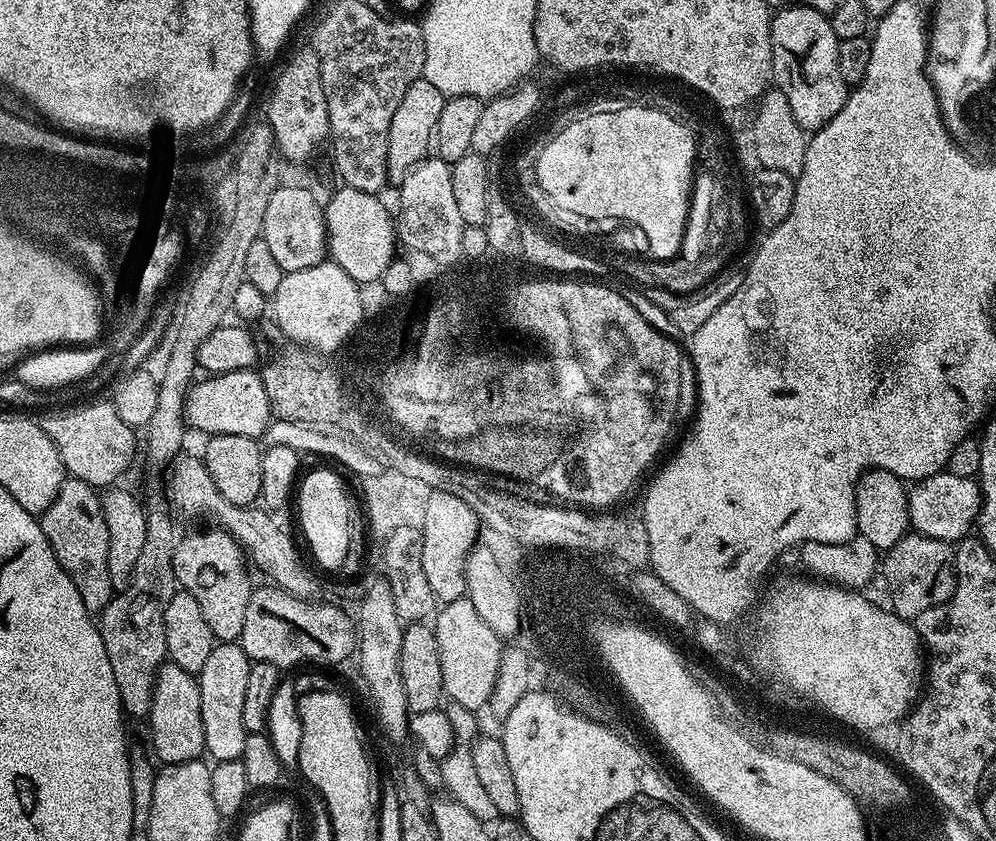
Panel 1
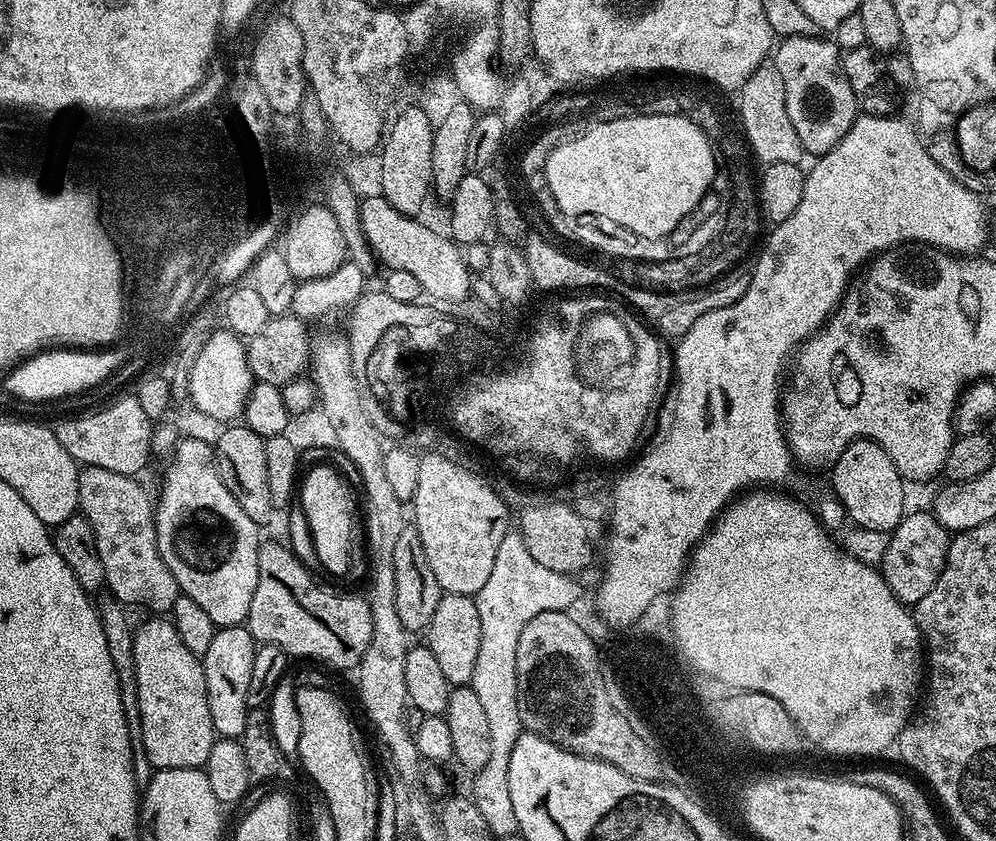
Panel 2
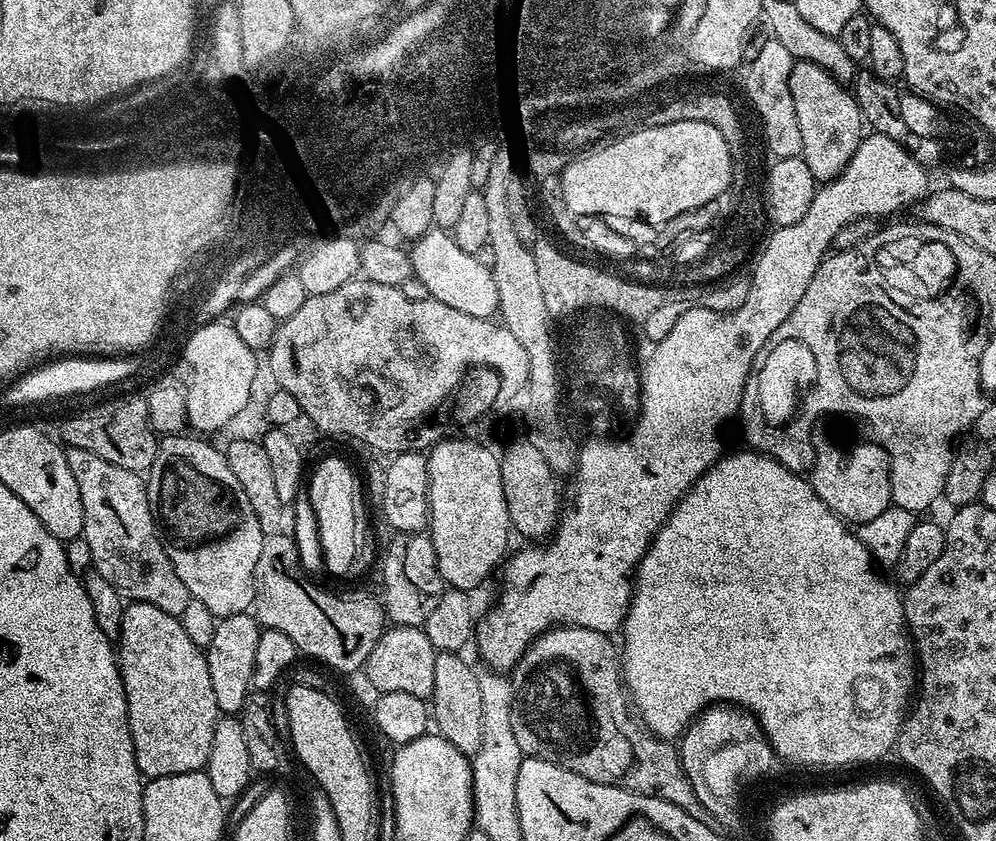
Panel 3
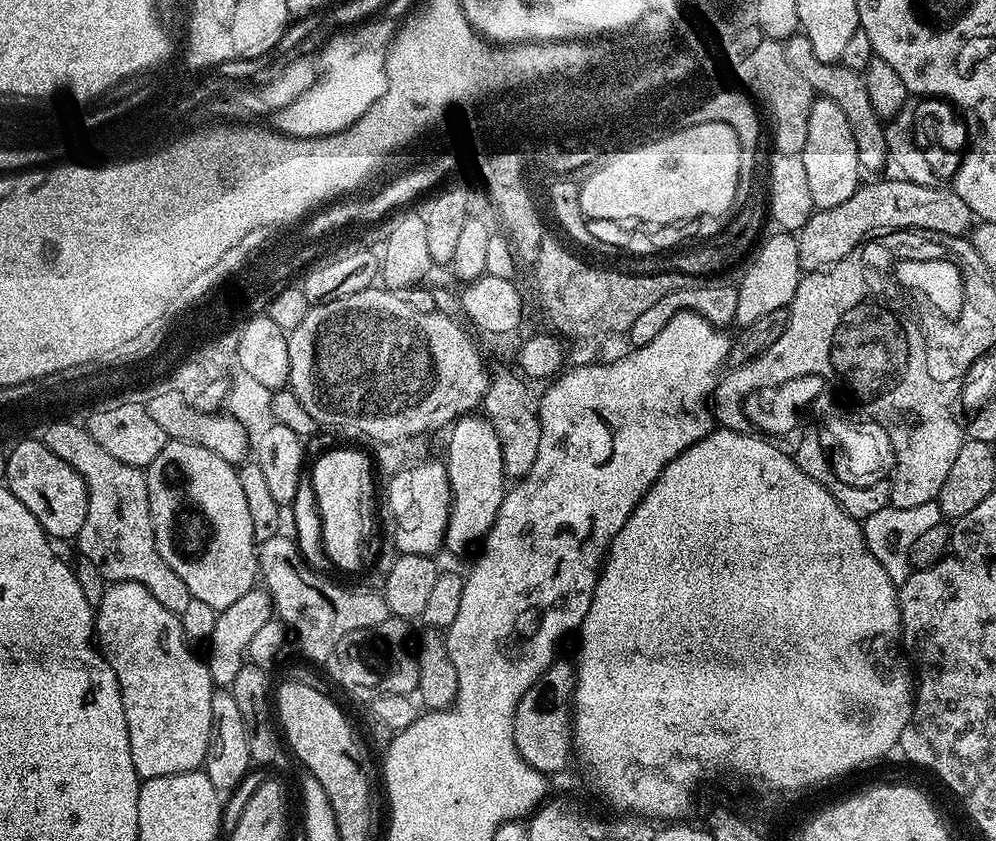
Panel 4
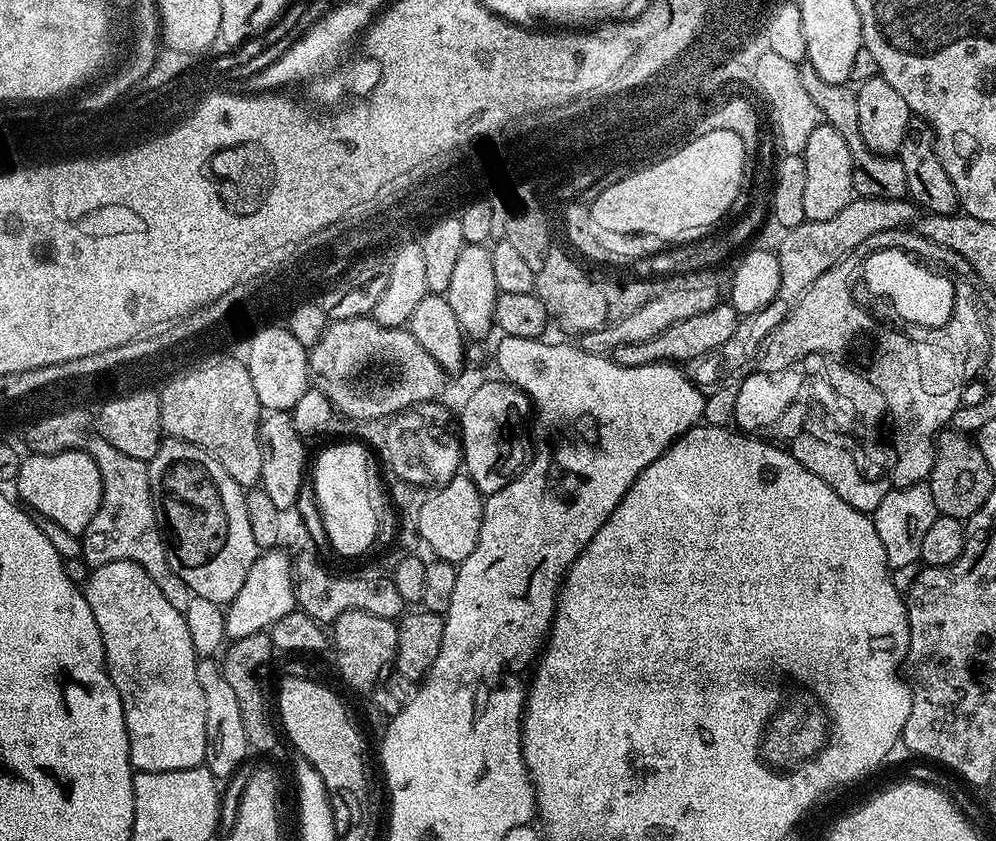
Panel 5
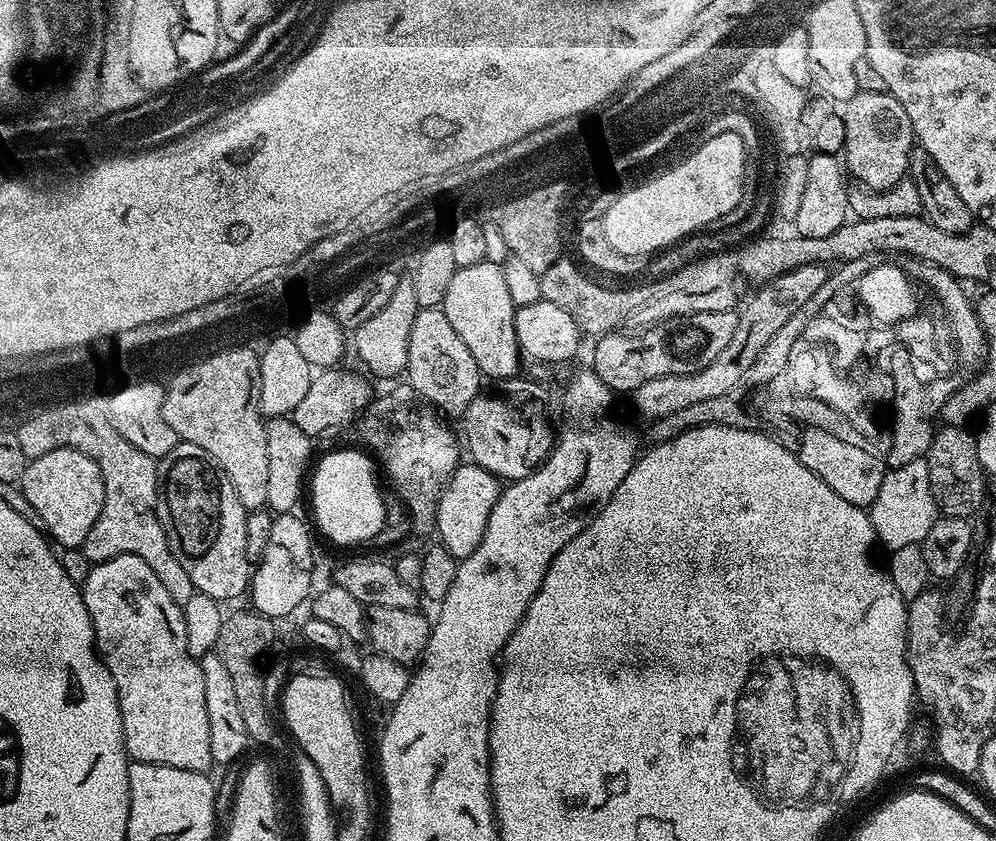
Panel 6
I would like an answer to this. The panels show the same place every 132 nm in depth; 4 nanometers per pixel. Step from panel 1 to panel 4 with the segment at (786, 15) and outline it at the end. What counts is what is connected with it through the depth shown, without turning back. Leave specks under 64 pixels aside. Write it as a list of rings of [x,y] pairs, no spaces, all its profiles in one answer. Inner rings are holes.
[[[823,98],[813,99],[810,106],[810,123],[806,126],[806,146],[800,157],[806,166],[813,209],[839,206],[862,186],[854,133],[850,130],[850,122],[846,122],[846,114],[842,114],[835,102]]]

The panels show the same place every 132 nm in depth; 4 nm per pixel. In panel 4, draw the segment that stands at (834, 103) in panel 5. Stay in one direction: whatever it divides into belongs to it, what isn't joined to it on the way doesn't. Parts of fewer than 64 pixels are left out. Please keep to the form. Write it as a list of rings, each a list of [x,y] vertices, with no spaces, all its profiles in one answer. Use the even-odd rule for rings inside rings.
[[[802,34],[789,36],[783,41],[783,46],[786,50],[786,58],[790,58],[790,66],[794,66],[794,70],[798,70],[802,78],[806,78],[813,93],[817,97],[835,102],[842,110],[842,114],[846,114],[846,122],[850,122],[850,130],[854,133],[854,146],[858,146],[858,166],[861,173],[868,178],[879,177],[883,173],[880,171],[890,164],[884,133],[885,121],[877,114],[874,105],[870,102],[870,93],[866,91],[863,75],[839,62],[834,64],[822,62],[822,58],[814,54],[814,46],[810,46],[810,38]]]

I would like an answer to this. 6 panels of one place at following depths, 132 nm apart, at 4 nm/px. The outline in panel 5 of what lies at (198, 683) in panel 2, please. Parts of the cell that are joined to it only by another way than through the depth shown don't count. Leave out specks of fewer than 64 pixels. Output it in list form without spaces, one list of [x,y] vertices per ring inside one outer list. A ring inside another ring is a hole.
[[[106,562],[106,566],[98,566],[87,574],[88,581],[83,581],[82,591],[102,634],[108,676],[122,698],[133,769],[136,772],[173,772],[201,767],[206,754],[206,698],[196,681],[198,657],[194,642],[190,642],[190,630],[186,630],[184,613],[170,606],[166,594],[158,590],[158,582],[134,562]]]

